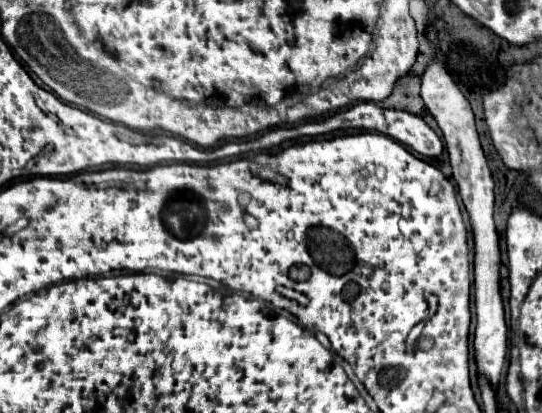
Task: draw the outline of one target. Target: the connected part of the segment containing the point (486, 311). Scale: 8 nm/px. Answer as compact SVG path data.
M432 61L432 65L422 75L422 99L428 107L428 111L434 115L438 127L444 133L446 149L450 155L452 175L458 185L458 193L464 201L464 207L470 217L470 225L474 231L474 287L476 287L476 315L478 315L478 327L476 327L476 363L478 373L486 375L486 379L498 389L498 383L502 379L504 371L504 357L506 357L506 321L504 321L504 303L500 293L500 239L494 227L494 179L490 175L476 125L474 125L474 113L470 109L468 99L460 93L448 71L442 63Z

